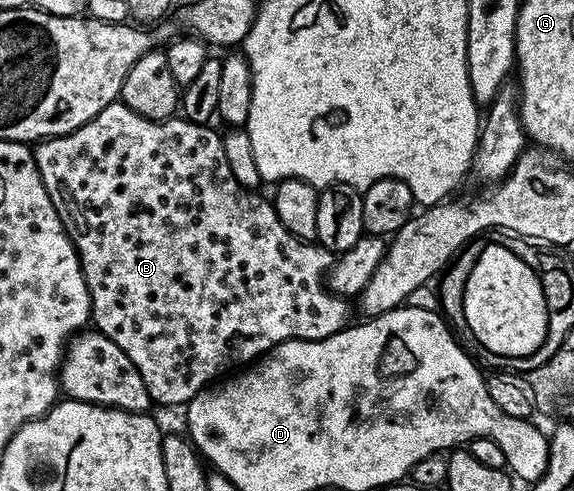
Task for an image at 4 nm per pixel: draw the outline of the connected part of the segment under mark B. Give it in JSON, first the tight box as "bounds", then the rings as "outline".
{"bounds":[33,99,352,406],"outline":[[[117,99],[105,106],[96,117],[89,119],[89,123],[77,127],[77,131],[60,137],[48,137],[38,142],[33,149],[41,183],[45,183],[45,191],[49,191],[49,199],[79,256],[85,287],[91,296],[91,321],[94,328],[117,343],[125,355],[129,355],[129,363],[141,371],[141,379],[145,379],[145,387],[156,406],[186,406],[192,397],[214,382],[211,381],[214,377],[222,378],[262,358],[263,354],[286,341],[325,339],[347,328],[352,320],[351,309],[347,306],[350,304],[331,292],[325,284],[333,264],[332,253],[323,245],[293,236],[281,219],[277,219],[275,206],[268,198],[266,201],[258,197],[258,192],[237,183],[229,167],[229,159],[225,159],[222,136],[218,132],[215,134],[211,128],[210,124],[198,125],[182,115],[172,115],[164,121],[150,121]]]}

